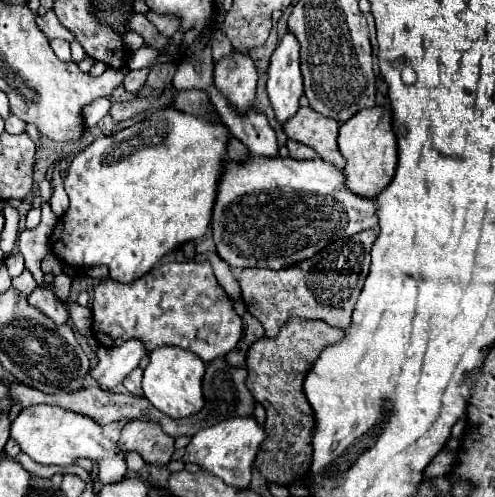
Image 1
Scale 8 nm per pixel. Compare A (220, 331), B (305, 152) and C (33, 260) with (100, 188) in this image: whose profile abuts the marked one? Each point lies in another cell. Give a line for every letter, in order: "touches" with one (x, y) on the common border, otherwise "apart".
A: touches (136, 278)
B: apart
C: touches (51, 235)

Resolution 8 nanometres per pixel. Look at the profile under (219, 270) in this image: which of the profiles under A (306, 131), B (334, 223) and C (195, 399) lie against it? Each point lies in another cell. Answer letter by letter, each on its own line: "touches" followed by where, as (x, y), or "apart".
A: apart
B: touches (225, 261)
C: apart

